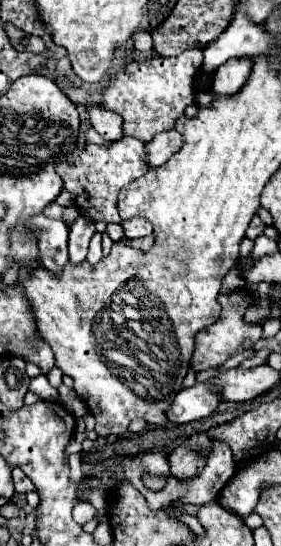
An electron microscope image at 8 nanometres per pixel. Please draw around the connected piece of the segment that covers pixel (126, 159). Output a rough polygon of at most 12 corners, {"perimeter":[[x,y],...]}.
{"perimeter":[[86,143],[58,169],[84,217],[122,225],[126,238],[152,224],[120,219],[124,185],[148,171],[144,143]]}

